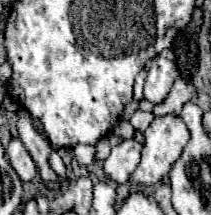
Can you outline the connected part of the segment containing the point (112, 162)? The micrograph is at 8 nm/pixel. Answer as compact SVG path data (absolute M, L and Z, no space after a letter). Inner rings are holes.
M123 140L111 150L109 158L103 162L103 172L113 182L125 184L129 180L129 174L137 168L139 158L141 158L141 144L137 140Z

